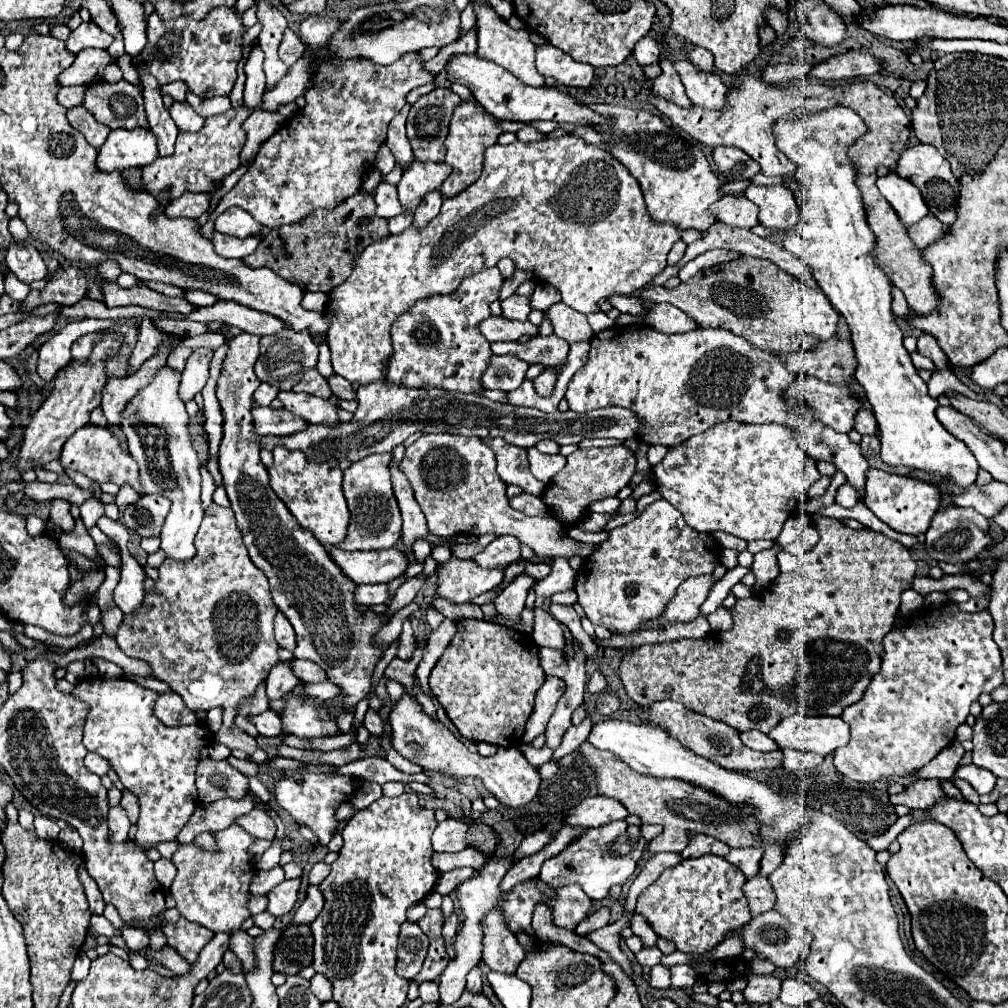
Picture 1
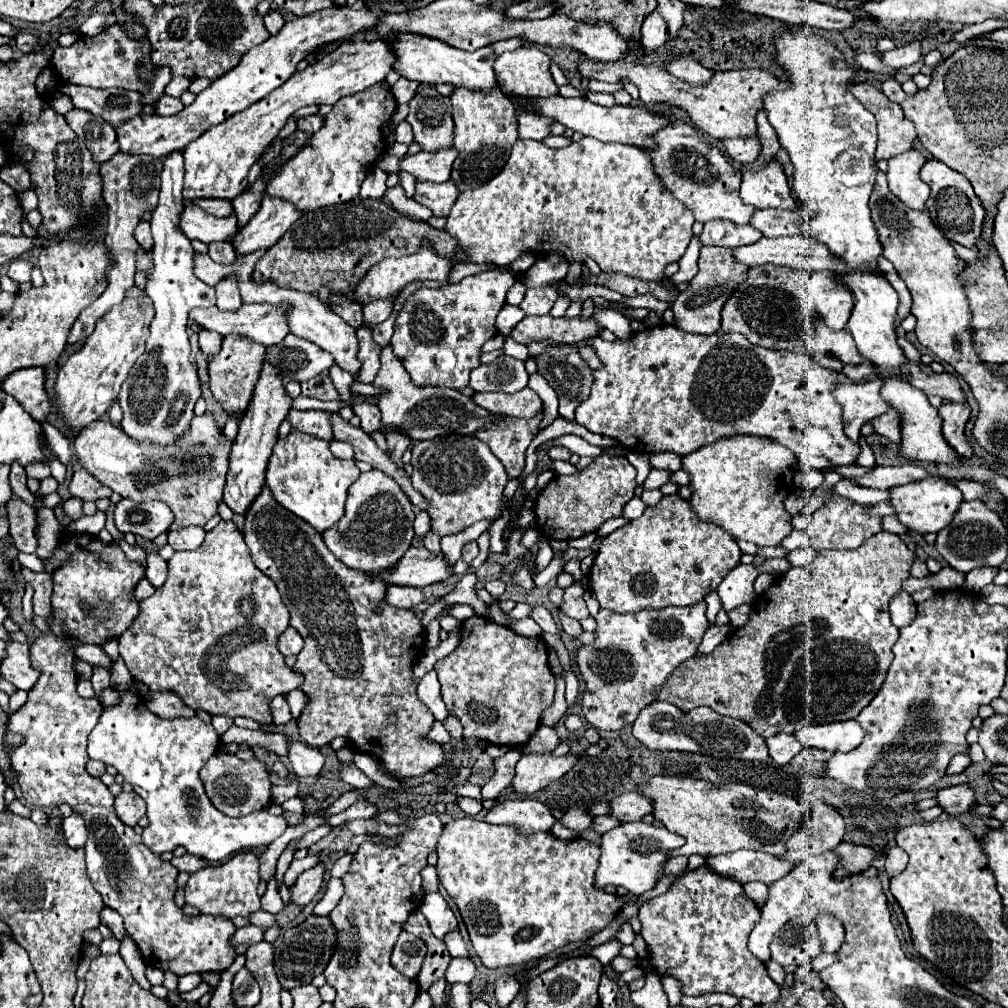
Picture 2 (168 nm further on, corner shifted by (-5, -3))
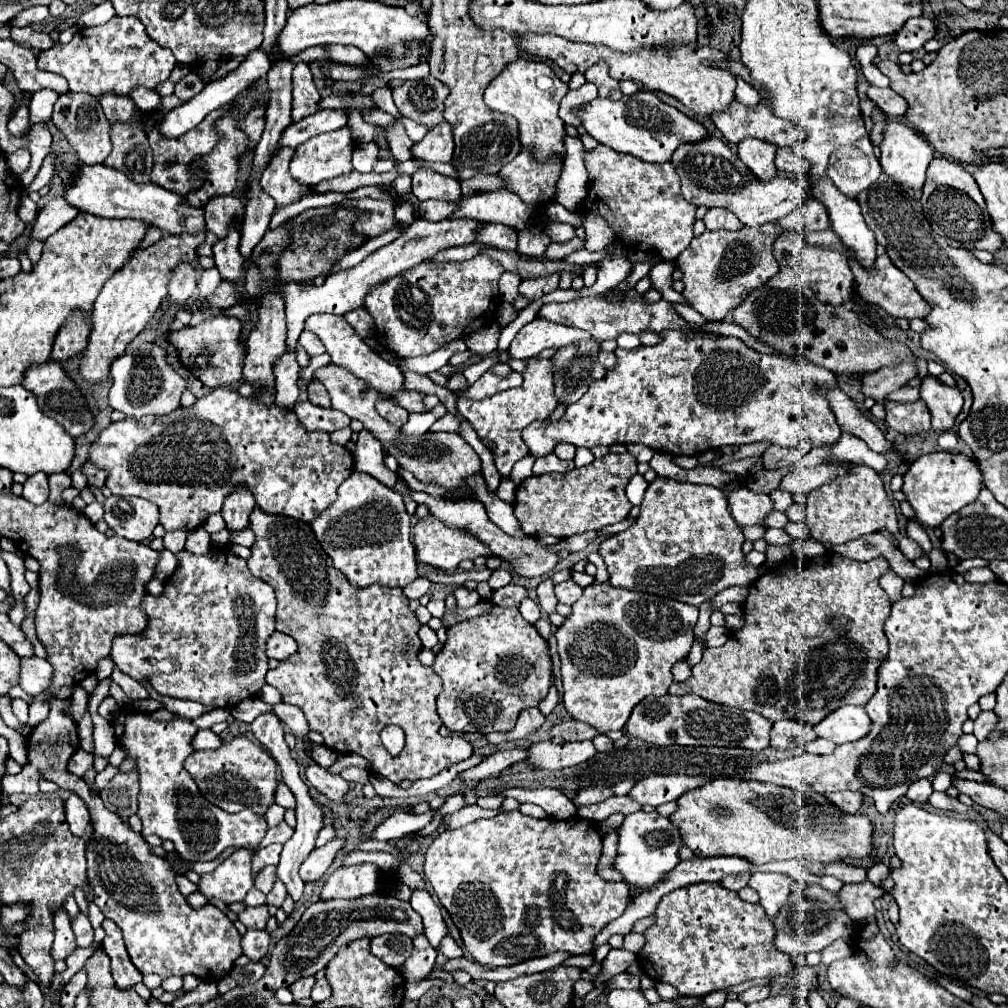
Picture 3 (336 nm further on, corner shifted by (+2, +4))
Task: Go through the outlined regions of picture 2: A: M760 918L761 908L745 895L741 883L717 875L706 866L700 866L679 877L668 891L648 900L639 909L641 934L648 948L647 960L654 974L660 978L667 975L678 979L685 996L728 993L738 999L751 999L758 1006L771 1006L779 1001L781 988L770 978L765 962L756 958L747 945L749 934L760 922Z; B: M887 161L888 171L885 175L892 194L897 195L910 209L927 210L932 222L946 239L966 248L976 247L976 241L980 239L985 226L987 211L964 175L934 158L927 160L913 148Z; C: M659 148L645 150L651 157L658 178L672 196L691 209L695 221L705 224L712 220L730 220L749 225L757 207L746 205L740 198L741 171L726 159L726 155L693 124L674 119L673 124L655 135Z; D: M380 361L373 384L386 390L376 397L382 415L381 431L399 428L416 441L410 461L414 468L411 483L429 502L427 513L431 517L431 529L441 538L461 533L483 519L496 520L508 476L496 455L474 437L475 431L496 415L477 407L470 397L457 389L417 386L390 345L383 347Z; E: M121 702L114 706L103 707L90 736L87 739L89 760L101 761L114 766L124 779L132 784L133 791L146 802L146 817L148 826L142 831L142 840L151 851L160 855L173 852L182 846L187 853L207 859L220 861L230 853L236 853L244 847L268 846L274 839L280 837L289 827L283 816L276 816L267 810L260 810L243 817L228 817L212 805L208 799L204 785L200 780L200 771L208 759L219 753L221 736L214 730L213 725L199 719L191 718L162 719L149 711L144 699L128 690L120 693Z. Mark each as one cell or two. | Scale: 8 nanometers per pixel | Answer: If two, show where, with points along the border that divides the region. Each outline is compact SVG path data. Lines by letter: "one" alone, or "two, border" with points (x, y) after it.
A: one
B: two, border (927, 160), (919, 170), (919, 177), (930, 191), (924, 203), (925, 209)
C: one
D: two, border (473, 435), (441, 434), (416, 442)
E: one

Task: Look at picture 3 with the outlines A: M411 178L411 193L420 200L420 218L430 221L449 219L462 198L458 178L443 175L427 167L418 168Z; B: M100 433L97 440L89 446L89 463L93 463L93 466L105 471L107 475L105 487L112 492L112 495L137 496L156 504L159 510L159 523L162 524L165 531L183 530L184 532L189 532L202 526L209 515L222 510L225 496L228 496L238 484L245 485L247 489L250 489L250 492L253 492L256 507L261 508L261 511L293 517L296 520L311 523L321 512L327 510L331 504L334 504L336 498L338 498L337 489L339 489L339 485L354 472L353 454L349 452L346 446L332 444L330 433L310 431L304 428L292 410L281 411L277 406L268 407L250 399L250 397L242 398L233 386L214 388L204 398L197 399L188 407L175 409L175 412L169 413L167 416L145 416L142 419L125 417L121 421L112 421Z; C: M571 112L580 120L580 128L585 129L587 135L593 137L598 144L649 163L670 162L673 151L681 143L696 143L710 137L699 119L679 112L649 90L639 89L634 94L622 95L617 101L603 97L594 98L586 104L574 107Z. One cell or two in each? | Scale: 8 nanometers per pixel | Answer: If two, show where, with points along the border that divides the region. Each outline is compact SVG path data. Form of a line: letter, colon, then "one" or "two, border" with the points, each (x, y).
A: two, border (457, 202), (428, 199), (420, 203)
B: one
C: one

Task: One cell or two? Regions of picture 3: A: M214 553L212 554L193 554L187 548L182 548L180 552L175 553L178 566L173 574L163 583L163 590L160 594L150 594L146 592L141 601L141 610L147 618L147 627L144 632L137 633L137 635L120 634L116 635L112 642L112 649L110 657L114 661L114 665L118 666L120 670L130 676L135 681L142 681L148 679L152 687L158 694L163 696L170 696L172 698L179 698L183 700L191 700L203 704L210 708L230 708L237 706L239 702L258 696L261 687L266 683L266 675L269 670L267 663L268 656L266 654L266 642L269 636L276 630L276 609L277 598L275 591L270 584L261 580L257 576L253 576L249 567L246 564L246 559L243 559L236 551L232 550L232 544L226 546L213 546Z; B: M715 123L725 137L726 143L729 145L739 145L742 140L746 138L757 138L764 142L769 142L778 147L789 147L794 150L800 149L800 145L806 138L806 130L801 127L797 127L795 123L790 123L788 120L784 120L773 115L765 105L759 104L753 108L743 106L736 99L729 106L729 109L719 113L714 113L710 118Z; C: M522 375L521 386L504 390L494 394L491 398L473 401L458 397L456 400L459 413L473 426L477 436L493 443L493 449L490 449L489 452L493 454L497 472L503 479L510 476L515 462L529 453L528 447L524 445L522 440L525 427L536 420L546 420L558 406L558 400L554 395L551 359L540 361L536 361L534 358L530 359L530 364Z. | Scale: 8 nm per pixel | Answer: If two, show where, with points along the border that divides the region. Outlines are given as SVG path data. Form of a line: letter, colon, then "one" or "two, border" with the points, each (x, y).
A: one
B: one
C: one

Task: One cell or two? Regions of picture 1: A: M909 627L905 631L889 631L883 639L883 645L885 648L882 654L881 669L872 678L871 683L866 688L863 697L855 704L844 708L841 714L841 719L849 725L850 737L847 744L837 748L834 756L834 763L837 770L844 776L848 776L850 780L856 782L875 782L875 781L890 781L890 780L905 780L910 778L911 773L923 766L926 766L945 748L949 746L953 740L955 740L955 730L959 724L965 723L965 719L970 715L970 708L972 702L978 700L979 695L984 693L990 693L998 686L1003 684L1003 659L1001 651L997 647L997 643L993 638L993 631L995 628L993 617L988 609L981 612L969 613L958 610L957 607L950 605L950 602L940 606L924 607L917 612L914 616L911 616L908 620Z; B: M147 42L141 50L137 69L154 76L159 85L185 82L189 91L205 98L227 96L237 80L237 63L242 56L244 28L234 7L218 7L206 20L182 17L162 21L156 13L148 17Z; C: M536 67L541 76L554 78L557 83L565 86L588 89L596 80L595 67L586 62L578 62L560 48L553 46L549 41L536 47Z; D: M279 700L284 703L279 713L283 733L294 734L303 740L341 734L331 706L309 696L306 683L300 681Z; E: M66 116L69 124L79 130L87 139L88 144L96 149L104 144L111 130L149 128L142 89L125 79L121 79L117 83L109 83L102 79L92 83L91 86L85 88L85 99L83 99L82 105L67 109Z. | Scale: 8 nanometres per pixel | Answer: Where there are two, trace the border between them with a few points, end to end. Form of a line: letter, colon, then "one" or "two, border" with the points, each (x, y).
A: one
B: one
C: one
D: one
E: two, border (81, 105), (84, 105), (99, 122), (111, 129)

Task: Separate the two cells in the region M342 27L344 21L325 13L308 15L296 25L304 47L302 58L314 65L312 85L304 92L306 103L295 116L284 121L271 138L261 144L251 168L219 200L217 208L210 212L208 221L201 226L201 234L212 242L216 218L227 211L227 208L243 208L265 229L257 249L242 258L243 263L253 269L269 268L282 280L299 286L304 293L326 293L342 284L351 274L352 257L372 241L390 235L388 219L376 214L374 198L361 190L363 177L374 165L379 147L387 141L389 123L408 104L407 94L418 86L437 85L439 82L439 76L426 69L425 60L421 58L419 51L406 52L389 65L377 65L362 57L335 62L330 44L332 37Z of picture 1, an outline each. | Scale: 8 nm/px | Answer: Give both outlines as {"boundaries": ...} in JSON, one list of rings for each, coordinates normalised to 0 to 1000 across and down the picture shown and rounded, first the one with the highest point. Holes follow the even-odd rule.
{"boundaries":[[[[322,13],[306,15],[294,25],[302,47],[300,58],[312,64],[310,84],[302,91],[304,102],[293,115],[282,120],[269,137],[259,143],[249,167],[217,198],[215,206],[208,210],[206,219],[199,224],[199,232],[207,240],[211,239],[214,216],[225,209],[225,206],[241,206],[241,209],[247,210],[263,228],[301,221],[301,218],[314,212],[317,208],[332,209],[332,206],[344,195],[351,194],[359,188],[361,174],[371,164],[376,146],[384,140],[386,122],[405,103],[404,93],[415,85],[435,83],[436,75],[423,68],[422,60],[418,58],[416,51],[403,52],[392,63],[386,64],[374,64],[369,60],[359,57],[332,62],[327,44],[329,37],[332,37],[339,27],[341,21]]],[[[357,188],[344,195],[332,209],[315,209],[301,221],[281,223],[263,228],[255,247],[243,254],[241,261],[248,266],[267,266],[280,278],[305,289],[327,290],[348,272],[349,255],[376,235],[387,233],[385,217],[373,212],[371,196]]]]}

